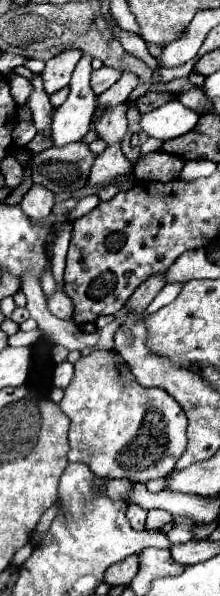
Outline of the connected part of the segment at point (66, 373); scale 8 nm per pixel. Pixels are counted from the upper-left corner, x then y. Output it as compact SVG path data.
M68 361L60 363L60 365L54 369L54 381L52 381L54 387L66 389L68 383L72 381L72 375L74 375L74 367L72 367L72 363L68 363Z

